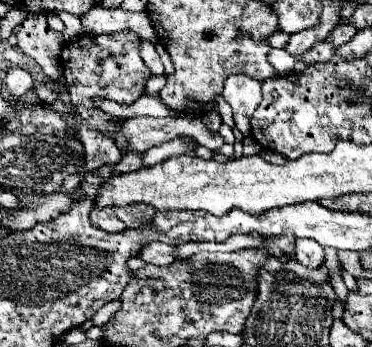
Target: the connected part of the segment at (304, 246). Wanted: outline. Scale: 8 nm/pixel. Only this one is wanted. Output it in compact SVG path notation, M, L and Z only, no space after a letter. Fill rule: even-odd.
M310 238L296 240L296 260L306 268L320 268L324 264L324 250Z

